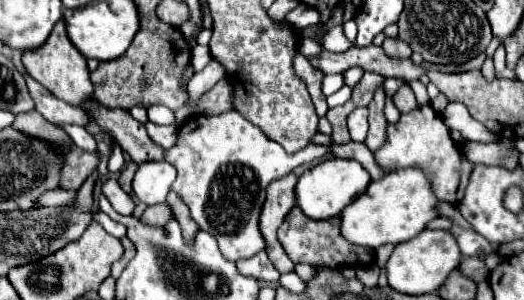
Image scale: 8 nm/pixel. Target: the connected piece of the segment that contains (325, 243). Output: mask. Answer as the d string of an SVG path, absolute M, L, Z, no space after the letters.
M292 207L284 223L278 229L278 239L294 263L308 263L314 267L366 267L374 263L374 251L368 247L358 247L348 243L340 233L340 217L326 221L314 221L306 217L300 207Z

